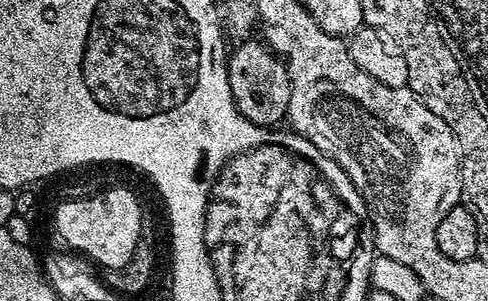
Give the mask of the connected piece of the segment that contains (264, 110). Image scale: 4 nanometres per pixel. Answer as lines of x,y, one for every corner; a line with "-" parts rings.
245,40
240,43
237,51
228,55
229,83
231,84
231,96
243,116
260,126
276,127
286,121
289,105
291,104
291,84
289,83
289,73
285,70
284,61
269,49
268,45
260,41

